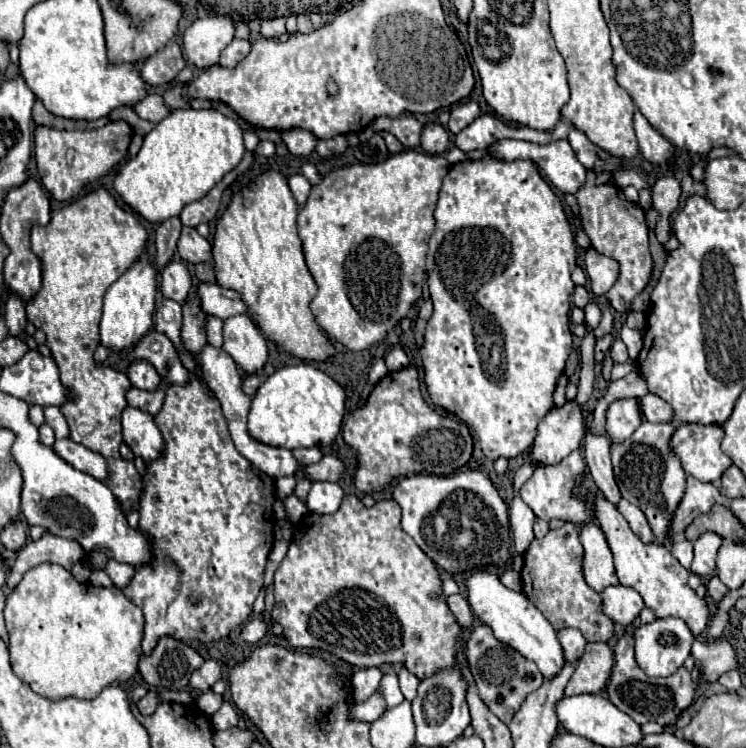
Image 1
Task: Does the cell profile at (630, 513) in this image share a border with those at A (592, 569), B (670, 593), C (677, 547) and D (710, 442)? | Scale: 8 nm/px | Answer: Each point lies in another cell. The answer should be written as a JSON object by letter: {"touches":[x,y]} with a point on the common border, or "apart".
{"A":"apart","B":{"touches":[630,527]},"C":"apart","D":"apart"}

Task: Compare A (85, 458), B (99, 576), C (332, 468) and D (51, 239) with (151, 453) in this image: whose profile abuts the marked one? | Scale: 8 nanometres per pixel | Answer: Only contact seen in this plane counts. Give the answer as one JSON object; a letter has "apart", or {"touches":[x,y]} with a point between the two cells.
{"A":"apart","B":"apart","C":"apart","D":{"touches":[121,423]}}

